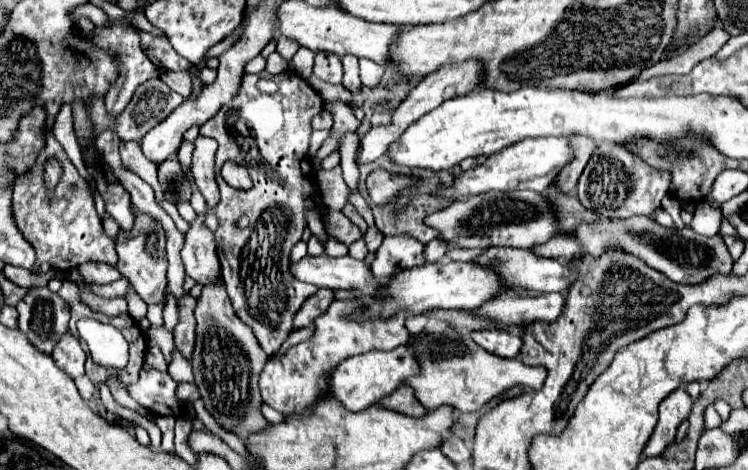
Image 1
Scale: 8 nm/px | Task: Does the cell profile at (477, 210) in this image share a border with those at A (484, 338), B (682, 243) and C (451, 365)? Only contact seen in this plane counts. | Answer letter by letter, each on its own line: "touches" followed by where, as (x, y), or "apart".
A: apart
B: touches (544, 243)
C: apart

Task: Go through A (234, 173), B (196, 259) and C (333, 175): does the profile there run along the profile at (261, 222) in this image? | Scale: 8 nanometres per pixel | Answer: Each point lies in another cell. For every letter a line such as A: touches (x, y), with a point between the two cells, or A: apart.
A: touches (237, 164)
B: touches (217, 254)
C: touches (318, 192)

